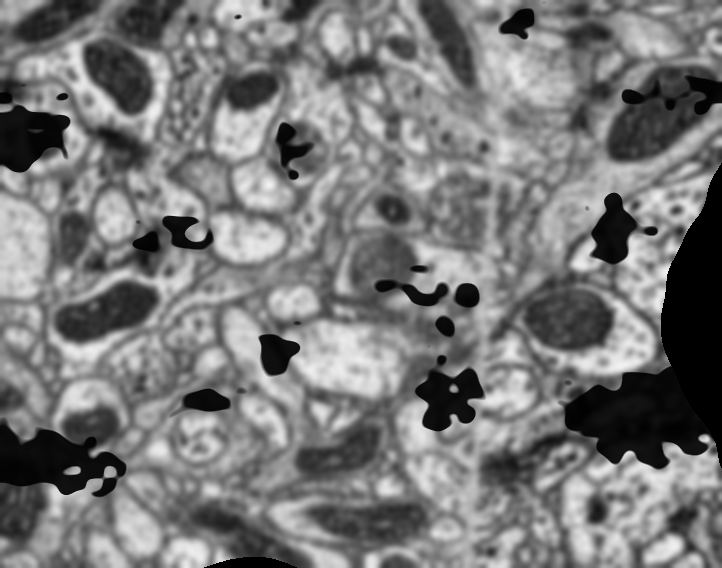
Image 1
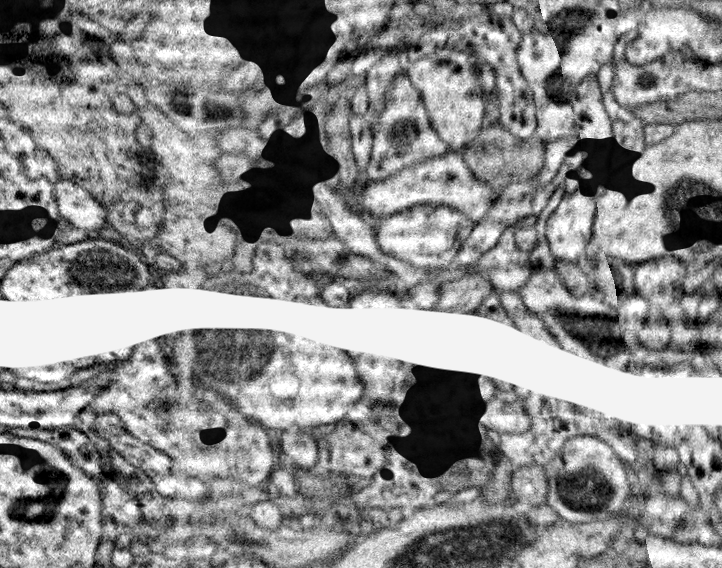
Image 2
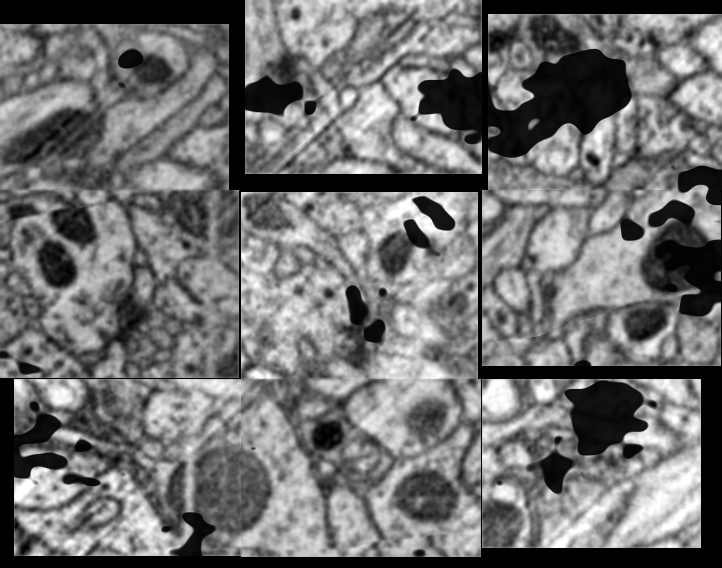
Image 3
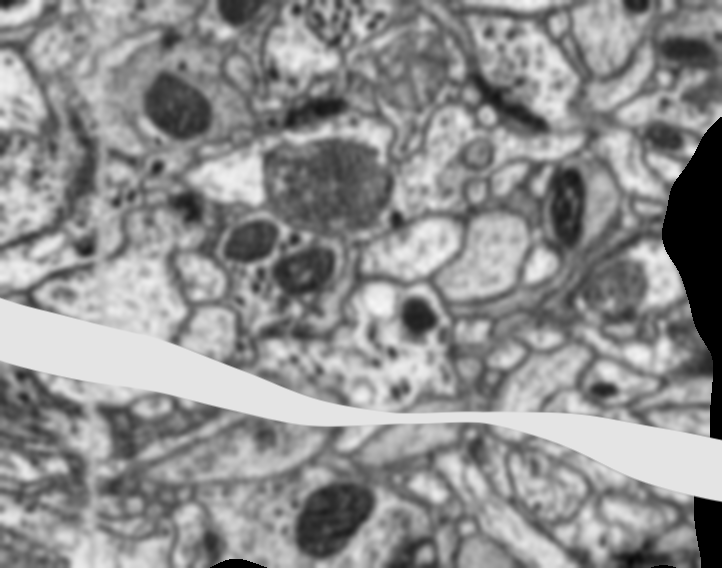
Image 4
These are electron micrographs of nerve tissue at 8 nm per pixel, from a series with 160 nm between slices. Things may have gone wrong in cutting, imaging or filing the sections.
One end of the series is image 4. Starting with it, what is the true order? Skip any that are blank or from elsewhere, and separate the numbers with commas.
4, 3, 2, 1

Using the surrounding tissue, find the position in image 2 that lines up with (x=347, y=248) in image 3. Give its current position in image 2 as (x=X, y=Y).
(x=127, y=46)

